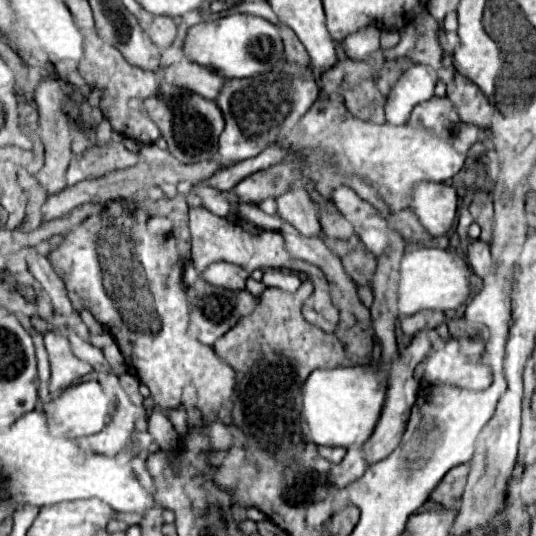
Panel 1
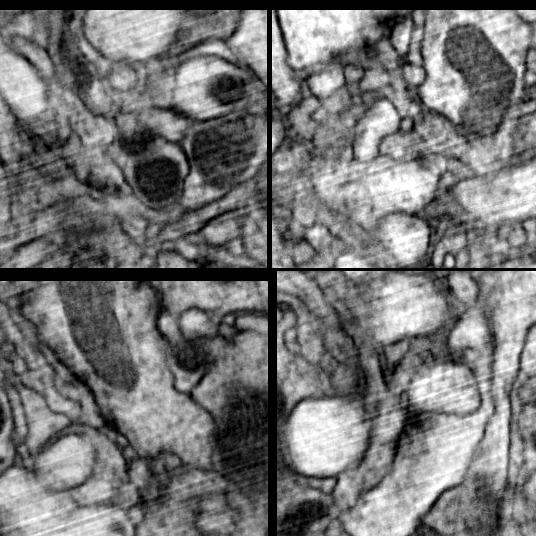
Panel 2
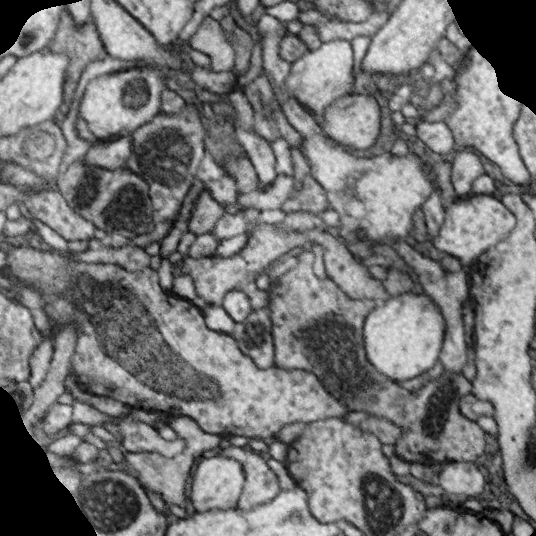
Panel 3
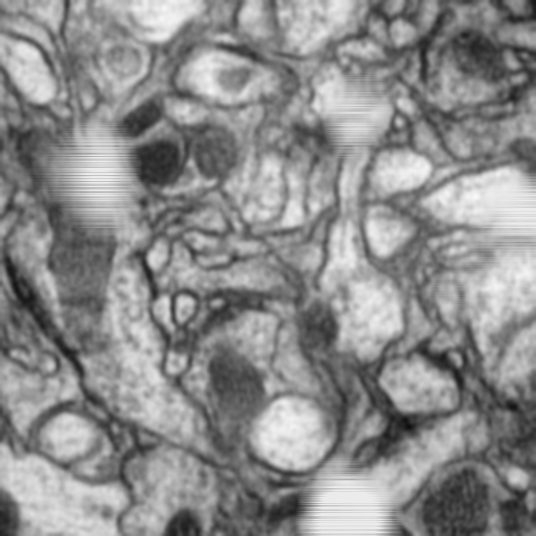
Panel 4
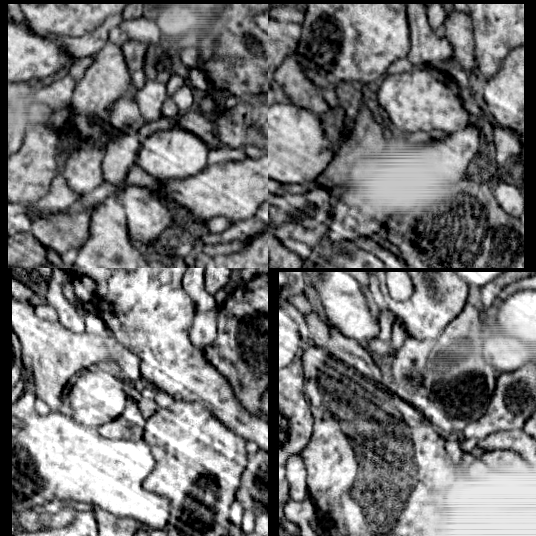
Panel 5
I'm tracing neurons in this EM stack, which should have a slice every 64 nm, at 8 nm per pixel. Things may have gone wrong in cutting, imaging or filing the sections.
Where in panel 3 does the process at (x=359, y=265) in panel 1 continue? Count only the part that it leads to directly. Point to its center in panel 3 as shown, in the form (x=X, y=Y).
(x=312, y=197)

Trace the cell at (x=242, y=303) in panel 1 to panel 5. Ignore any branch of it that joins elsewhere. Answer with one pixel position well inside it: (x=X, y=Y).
(x=203, y=333)

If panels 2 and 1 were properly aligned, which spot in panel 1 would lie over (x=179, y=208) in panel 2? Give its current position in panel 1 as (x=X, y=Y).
(x=212, y=165)

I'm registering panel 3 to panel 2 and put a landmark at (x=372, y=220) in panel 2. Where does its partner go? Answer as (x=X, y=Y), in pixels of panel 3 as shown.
(x=321, y=121)

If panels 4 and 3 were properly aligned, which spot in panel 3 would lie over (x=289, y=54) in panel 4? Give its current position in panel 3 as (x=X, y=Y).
(x=166, y=40)

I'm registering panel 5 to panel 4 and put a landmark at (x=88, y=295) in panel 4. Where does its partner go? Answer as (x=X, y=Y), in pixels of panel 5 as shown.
(x=387, y=530)

